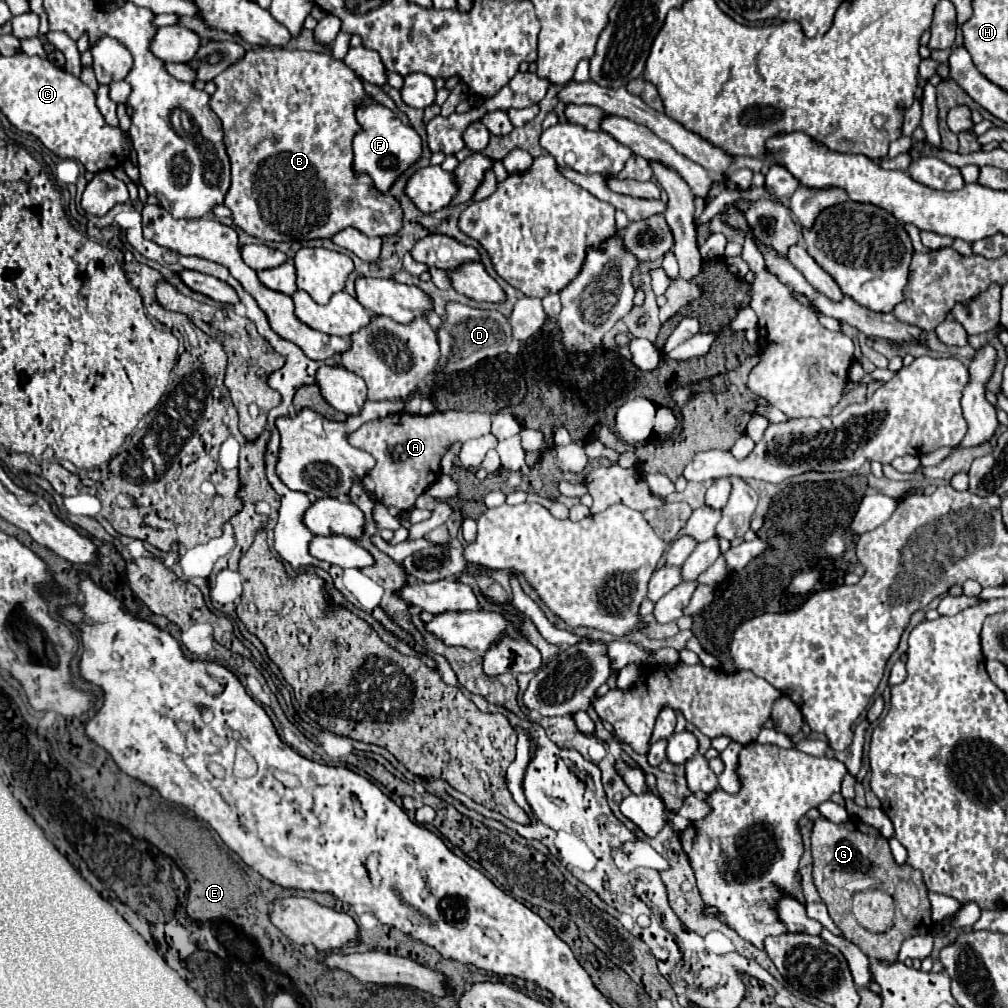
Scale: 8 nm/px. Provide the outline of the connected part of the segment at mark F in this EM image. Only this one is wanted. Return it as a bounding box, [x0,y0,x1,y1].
[354,102,422,192]

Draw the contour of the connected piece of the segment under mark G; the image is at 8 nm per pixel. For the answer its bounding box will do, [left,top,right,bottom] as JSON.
[810,818,934,962]

